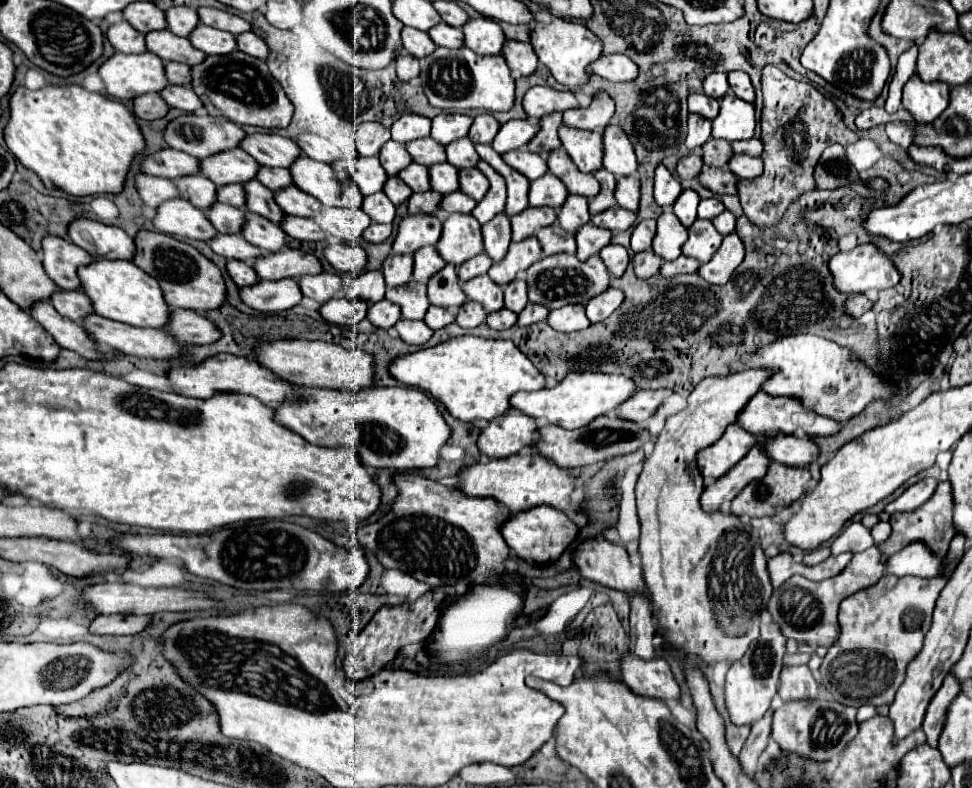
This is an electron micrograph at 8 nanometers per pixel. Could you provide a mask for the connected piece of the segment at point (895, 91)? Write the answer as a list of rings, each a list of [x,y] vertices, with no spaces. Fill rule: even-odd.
[[[910,48],[906,50],[900,60],[898,60],[898,66],[896,66],[896,72],[894,72],[894,78],[890,82],[890,90],[888,90],[888,100],[886,100],[886,112],[888,114],[894,114],[896,110],[900,110],[900,98],[902,98],[902,88],[906,84],[906,80],[910,80],[910,76],[914,76],[916,72],[916,54],[918,54],[918,48]]]

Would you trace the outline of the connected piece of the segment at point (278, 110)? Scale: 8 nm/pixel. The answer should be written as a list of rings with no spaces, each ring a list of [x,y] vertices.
[[[240,50],[228,56],[208,56],[192,68],[192,90],[204,102],[212,116],[226,116],[232,122],[258,128],[286,128],[292,120],[294,106],[282,92],[282,86],[270,76],[266,62]]]

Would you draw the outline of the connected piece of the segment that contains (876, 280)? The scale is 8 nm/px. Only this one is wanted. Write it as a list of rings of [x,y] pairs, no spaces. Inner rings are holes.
[[[872,242],[860,244],[850,252],[838,252],[830,260],[830,272],[834,276],[834,286],[846,294],[866,294],[870,290],[884,290],[900,282],[900,272],[894,268],[892,258]]]

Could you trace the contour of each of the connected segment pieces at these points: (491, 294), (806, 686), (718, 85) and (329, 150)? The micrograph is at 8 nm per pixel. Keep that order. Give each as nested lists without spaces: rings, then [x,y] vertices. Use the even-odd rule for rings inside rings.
[[[486,274],[484,276],[476,276],[470,282],[464,282],[462,290],[466,292],[466,296],[470,300],[480,302],[486,308],[486,312],[498,312],[500,308],[504,308],[502,288],[498,284],[494,284]]]
[[[792,666],[792,668],[782,670],[778,694],[784,702],[818,700],[820,684],[816,682],[816,678],[812,676],[808,666]]]
[[[714,72],[714,74],[706,76],[706,80],[704,80],[704,92],[706,92],[706,96],[720,100],[728,90],[730,90],[730,84],[728,84],[726,74]]]
[[[300,134],[296,138],[298,146],[302,148],[302,152],[306,156],[310,156],[312,160],[318,160],[318,162],[328,162],[332,164],[334,160],[340,160],[344,158],[342,150],[338,146],[334,146],[332,142],[328,142],[326,138],[320,138],[316,134]]]

